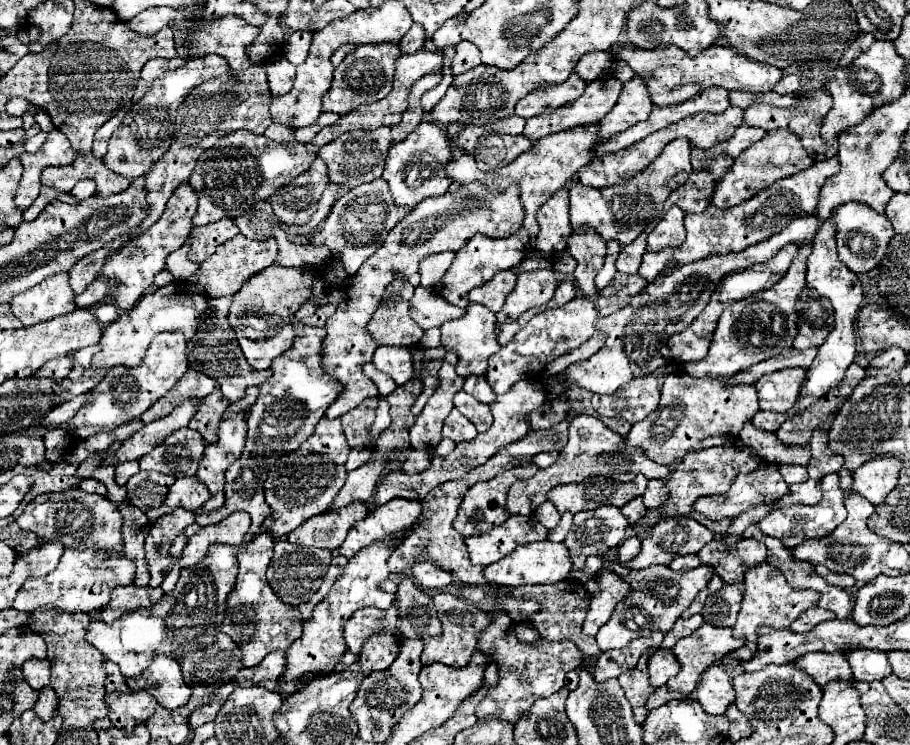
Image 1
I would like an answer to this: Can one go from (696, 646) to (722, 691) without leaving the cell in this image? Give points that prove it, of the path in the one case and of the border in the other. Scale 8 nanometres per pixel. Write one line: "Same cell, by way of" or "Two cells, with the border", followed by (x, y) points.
Two cells, with the border (694, 696), (695, 689), (697, 688), (702, 672), (704, 672), (704, 670), (706, 670), (708, 666), (711, 666), (715, 663), (719, 663)

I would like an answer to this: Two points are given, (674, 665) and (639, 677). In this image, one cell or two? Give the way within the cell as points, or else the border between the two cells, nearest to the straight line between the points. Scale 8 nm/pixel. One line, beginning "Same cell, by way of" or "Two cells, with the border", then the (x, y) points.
Two cells, with the border (655, 689), (650, 684), (647, 659), (654, 652), (656, 652), (658, 647)

